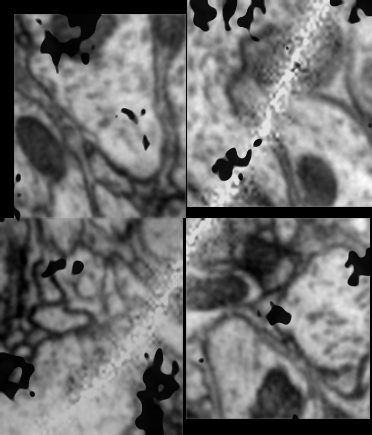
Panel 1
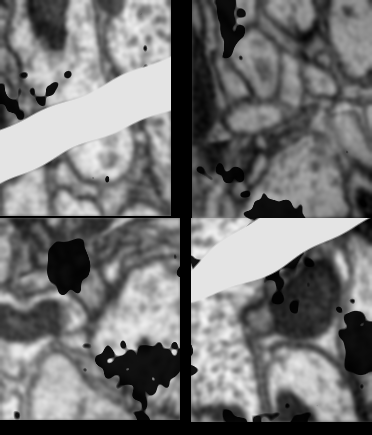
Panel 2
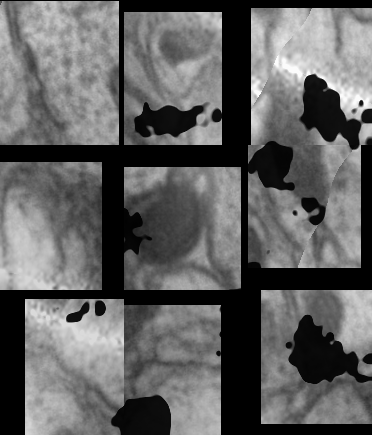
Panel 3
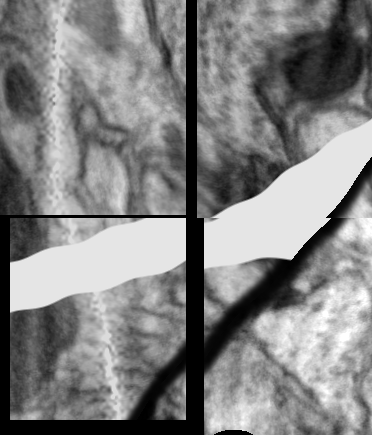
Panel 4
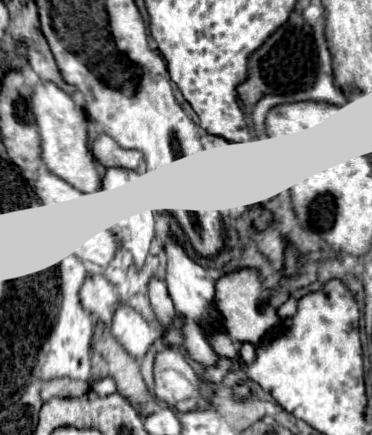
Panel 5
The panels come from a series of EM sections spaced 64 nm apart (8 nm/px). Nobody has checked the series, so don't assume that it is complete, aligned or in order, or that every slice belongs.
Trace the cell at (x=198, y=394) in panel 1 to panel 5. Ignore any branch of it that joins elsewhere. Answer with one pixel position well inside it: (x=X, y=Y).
(x=163, y=425)

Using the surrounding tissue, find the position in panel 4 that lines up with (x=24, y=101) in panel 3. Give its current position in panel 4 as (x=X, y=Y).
(x=157, y=93)

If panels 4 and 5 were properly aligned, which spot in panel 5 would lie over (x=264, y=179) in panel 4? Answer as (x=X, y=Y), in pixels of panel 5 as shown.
(x=238, y=225)

